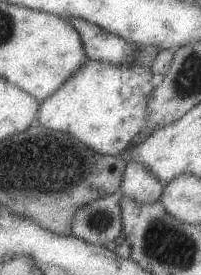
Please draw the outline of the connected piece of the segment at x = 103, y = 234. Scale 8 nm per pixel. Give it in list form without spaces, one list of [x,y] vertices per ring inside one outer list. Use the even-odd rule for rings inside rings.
[[[119,191],[82,207],[76,213],[71,235],[98,246],[115,241],[124,231],[124,219],[120,206],[122,194]]]

